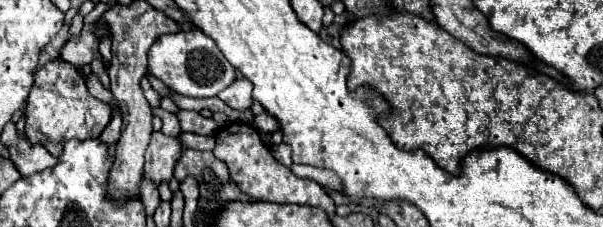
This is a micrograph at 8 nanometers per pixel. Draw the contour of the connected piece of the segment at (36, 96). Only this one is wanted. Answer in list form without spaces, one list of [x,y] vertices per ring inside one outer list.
[[[51,60],[35,72],[35,80],[25,106],[27,126],[25,136],[31,144],[43,144],[53,156],[61,154],[63,142],[71,138],[97,138],[99,132],[111,120],[111,106],[93,98],[77,74],[77,70],[65,60]]]

